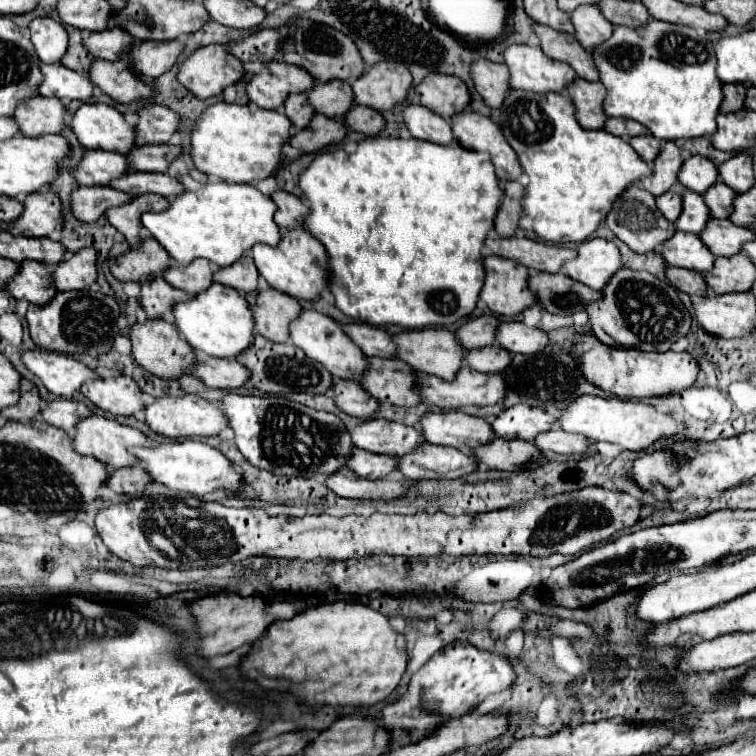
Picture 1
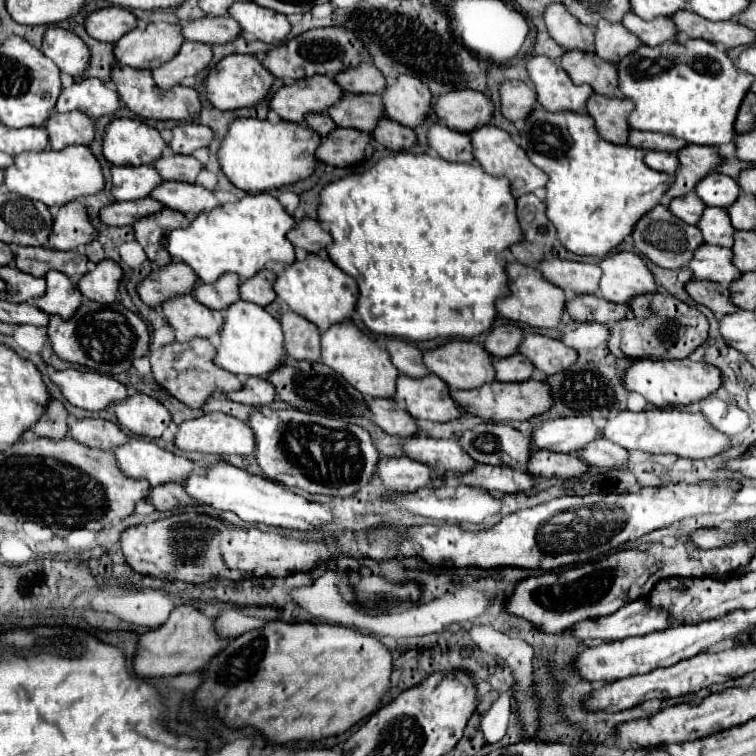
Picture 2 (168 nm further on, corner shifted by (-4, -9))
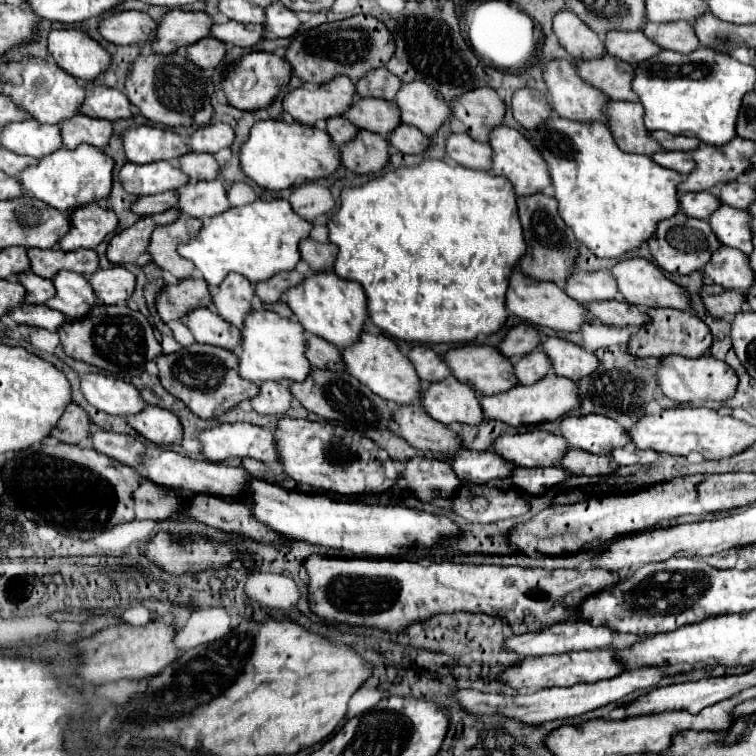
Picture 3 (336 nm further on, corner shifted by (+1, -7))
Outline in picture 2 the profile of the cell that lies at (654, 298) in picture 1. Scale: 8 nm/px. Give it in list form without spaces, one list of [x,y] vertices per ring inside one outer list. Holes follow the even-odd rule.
[[[664,292],[640,294],[628,302],[628,308],[630,308],[630,312],[626,314],[626,318],[616,322],[610,328],[608,348],[616,358],[624,358],[624,356],[632,358],[632,360],[638,360],[638,358],[652,358],[652,360],[686,358],[708,336],[706,316],[670,294],[664,294]]]

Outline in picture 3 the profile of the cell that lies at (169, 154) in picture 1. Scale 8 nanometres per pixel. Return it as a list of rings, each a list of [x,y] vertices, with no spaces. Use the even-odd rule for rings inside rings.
[[[189,152],[179,158],[179,168],[191,180],[215,180],[221,172],[221,164],[215,160],[213,154]]]

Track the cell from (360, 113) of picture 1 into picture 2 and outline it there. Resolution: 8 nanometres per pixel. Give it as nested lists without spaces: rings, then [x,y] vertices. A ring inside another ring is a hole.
[[[380,118],[376,128],[372,130],[372,138],[382,144],[388,150],[402,150],[402,148],[410,148],[416,140],[414,130],[400,126],[398,122],[392,122],[390,118]]]

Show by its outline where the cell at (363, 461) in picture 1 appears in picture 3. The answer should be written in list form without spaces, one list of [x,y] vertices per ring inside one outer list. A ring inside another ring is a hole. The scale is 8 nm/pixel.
[[[425,456],[411,458],[403,470],[403,476],[419,488],[417,496],[421,502],[431,500],[425,492],[421,492],[423,488],[439,488],[441,498],[451,498],[463,486],[463,480],[453,472],[449,460],[435,460]]]

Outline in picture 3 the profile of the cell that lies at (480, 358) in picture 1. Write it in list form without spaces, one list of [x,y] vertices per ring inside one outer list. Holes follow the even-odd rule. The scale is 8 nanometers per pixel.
[[[541,348],[533,350],[531,354],[527,354],[527,356],[523,356],[515,362],[515,376],[525,386],[529,386],[535,380],[541,380],[543,376],[547,376],[549,370],[551,370],[551,360]]]

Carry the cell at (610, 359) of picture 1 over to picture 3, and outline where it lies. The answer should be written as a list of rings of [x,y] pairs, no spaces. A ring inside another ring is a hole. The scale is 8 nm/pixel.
[[[667,356],[659,364],[657,382],[665,396],[673,398],[675,402],[707,402],[707,400],[729,400],[739,384],[739,378],[731,366],[725,362],[713,358],[713,356],[701,356],[701,358],[681,358],[681,356]]]

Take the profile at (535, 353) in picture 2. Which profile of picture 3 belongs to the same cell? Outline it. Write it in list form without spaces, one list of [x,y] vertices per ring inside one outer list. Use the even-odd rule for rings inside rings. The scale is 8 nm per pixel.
[[[545,338],[541,348],[551,358],[553,374],[557,374],[557,376],[565,376],[565,378],[571,378],[577,382],[577,380],[593,374],[599,368],[599,358],[593,352],[589,352],[569,340]]]

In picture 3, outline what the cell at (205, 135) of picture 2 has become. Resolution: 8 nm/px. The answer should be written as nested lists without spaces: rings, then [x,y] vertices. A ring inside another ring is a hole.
[[[209,124],[201,126],[193,132],[193,136],[187,140],[189,148],[193,152],[209,152],[215,154],[221,148],[229,148],[235,140],[235,132],[229,124]]]

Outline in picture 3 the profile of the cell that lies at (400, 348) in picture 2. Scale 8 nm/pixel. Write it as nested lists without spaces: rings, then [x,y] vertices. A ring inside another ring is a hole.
[[[413,346],[409,352],[409,360],[413,362],[419,378],[423,384],[433,384],[433,382],[441,382],[447,376],[451,376],[449,366],[445,364],[443,356],[437,354],[435,350],[431,350],[429,346]]]

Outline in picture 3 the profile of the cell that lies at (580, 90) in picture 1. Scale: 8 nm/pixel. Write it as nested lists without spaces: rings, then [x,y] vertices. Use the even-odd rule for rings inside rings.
[[[609,102],[607,116],[609,116],[609,130],[617,146],[625,152],[653,156],[661,152],[661,144],[649,136],[643,124],[645,108],[639,102]]]

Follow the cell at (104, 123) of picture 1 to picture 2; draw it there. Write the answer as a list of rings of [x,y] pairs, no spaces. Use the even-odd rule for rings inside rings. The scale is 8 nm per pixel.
[[[116,118],[102,136],[102,154],[110,164],[152,164],[164,148],[158,130],[138,118]]]

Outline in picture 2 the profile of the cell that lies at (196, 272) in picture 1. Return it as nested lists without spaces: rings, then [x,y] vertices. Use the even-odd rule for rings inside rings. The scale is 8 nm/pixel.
[[[222,274],[214,284],[196,282],[192,296],[208,308],[226,310],[230,302],[236,302],[240,298],[238,286],[240,286],[240,278],[236,274]]]

